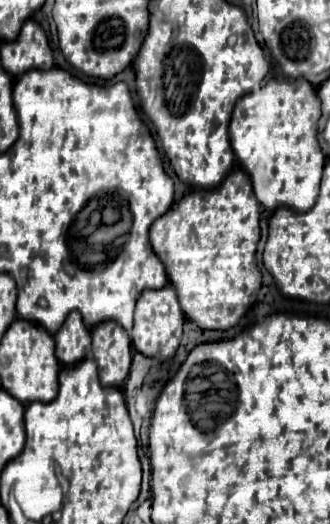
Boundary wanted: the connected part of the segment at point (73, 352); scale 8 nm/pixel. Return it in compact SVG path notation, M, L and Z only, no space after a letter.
M73 310L65 318L65 324L53 334L53 338L55 338L57 358L65 366L81 362L91 354L91 334L77 310Z

